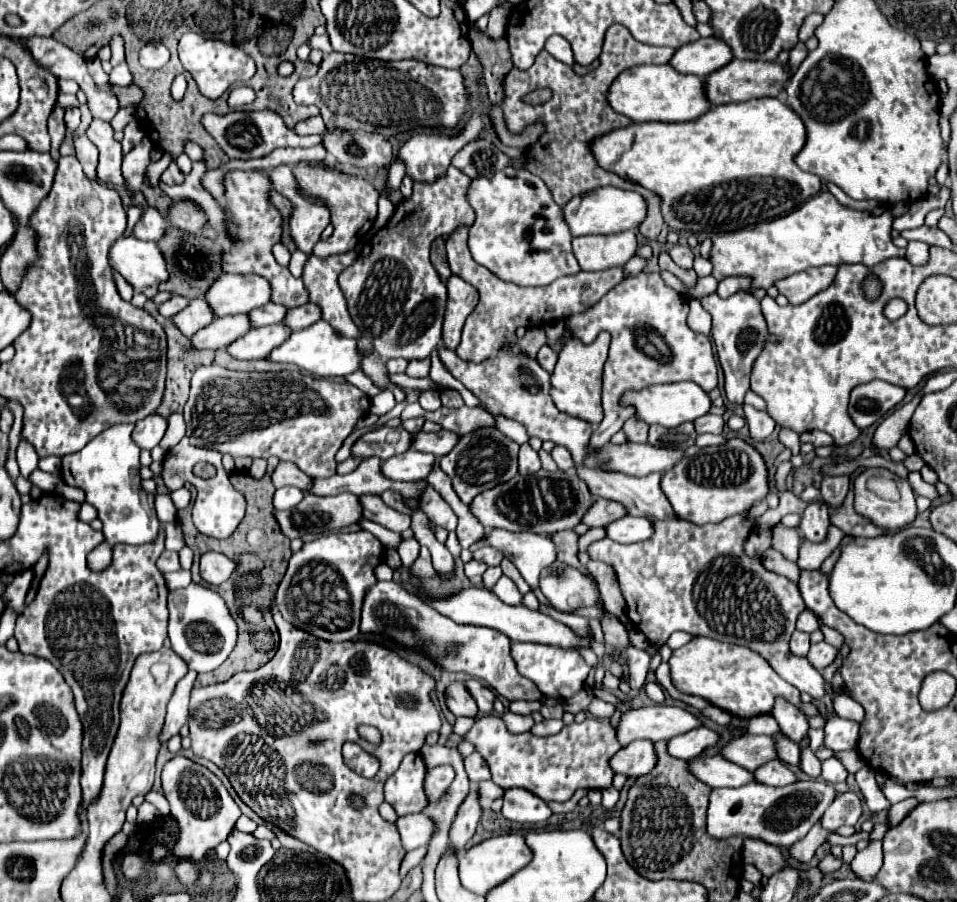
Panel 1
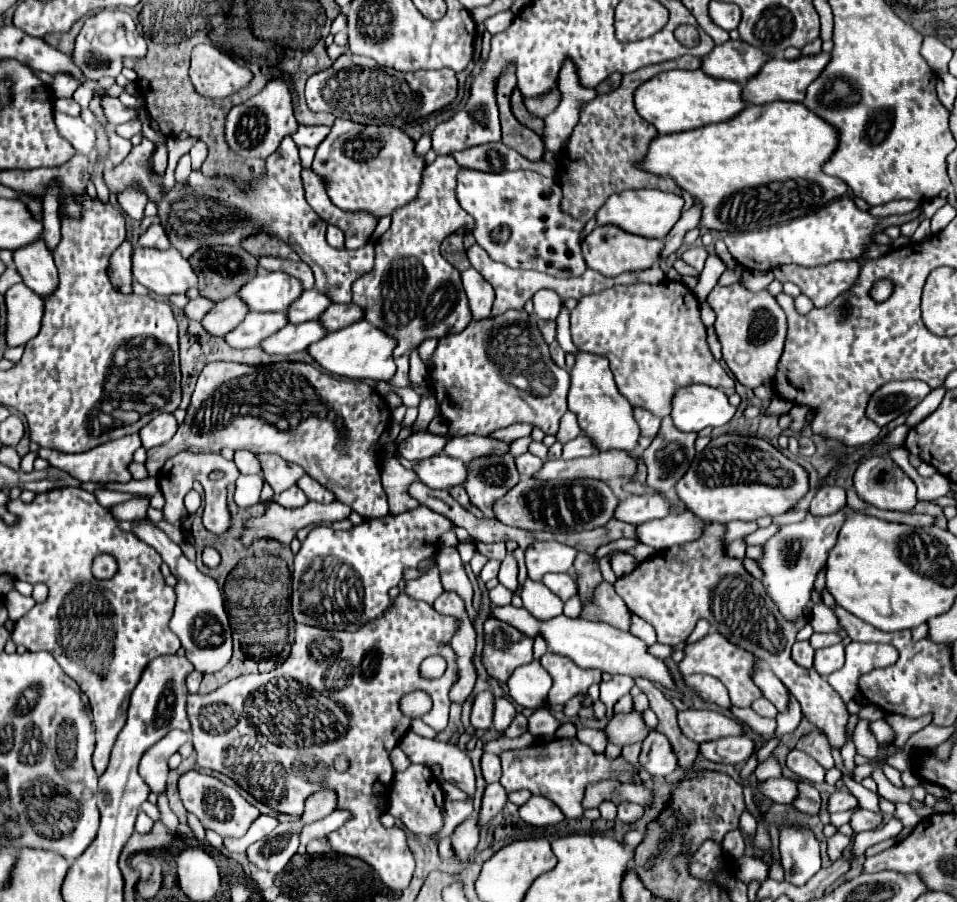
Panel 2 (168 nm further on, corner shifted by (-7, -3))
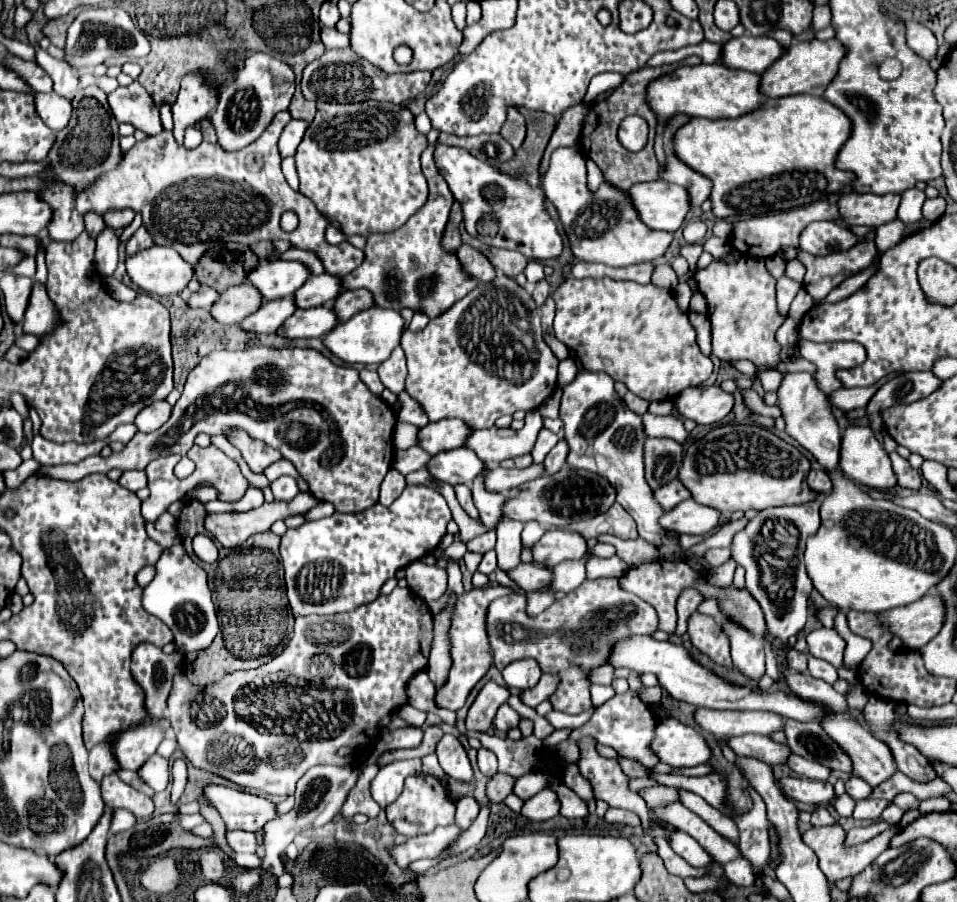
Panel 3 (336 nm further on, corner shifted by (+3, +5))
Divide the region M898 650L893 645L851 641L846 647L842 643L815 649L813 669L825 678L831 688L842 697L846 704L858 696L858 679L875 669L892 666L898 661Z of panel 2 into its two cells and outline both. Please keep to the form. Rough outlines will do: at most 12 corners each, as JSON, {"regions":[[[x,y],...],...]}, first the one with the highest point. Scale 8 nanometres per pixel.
{"regions":[[[851,641],[825,678],[846,704],[858,679],[898,661],[893,645]],[[842,643],[815,649],[813,669],[822,678],[842,668]]]}

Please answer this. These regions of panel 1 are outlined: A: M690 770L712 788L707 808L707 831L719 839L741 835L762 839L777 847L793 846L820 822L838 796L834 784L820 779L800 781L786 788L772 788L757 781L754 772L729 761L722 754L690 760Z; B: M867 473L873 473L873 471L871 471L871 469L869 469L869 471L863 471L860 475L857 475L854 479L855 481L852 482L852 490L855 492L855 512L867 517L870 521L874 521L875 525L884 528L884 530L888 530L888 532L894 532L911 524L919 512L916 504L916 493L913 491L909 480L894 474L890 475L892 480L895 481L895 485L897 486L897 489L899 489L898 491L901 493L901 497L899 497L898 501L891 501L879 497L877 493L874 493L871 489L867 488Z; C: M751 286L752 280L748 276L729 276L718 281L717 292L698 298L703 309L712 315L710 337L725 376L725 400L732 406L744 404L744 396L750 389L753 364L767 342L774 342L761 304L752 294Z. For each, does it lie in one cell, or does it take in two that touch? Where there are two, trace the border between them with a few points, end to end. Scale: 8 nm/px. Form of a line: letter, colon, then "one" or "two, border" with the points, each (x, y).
A: two, border (756, 781), (742, 784), (738, 787), (712, 788)
B: one
C: two, border (750, 291), (735, 292), (724, 298), (715, 292)

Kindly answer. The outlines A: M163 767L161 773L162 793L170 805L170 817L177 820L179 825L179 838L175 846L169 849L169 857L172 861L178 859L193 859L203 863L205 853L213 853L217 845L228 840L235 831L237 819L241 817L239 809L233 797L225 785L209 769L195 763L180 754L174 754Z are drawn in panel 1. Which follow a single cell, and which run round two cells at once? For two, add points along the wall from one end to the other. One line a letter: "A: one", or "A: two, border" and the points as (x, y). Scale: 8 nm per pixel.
A: one

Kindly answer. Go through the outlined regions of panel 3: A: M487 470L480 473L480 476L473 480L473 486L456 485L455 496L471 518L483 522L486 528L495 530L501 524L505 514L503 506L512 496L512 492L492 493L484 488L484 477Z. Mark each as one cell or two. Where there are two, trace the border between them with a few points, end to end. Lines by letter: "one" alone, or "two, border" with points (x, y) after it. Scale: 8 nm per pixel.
A: two, border (471, 487), (470, 493), (473, 504), (478, 512), (478, 519)

